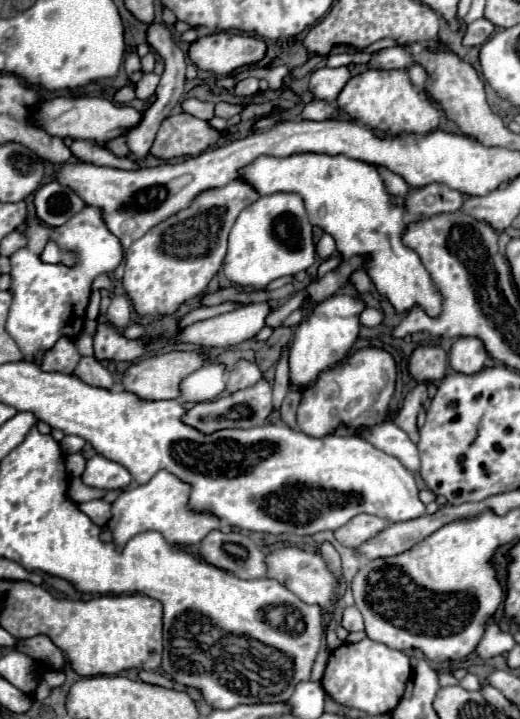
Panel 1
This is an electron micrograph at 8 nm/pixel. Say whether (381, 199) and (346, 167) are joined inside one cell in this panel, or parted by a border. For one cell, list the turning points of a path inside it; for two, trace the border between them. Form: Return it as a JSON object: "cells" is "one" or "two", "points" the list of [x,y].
{"cells":"one","points":[[374,197],[362,180]]}

